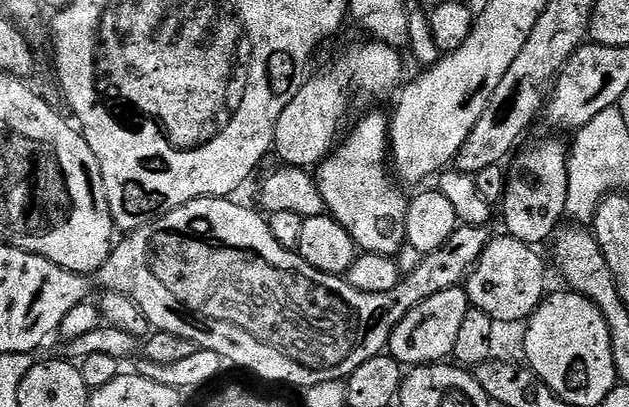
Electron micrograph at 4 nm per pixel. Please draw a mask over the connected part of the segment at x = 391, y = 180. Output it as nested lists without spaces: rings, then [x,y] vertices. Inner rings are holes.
[[[367,112],[362,115],[363,118],[355,127],[350,127],[351,135],[347,139],[340,141],[338,145],[332,149],[331,153],[319,163],[317,169],[314,171],[315,182],[319,186],[319,191],[323,197],[323,205],[326,213],[337,220],[337,224],[341,224],[341,228],[345,228],[349,232],[349,236],[353,236],[356,247],[360,251],[368,254],[389,254],[392,256],[398,255],[399,250],[402,249],[404,243],[407,241],[407,233],[405,232],[405,216],[407,215],[407,204],[409,201],[408,195],[403,195],[404,187],[397,181],[396,175],[393,173],[392,167],[389,165],[389,147],[391,144],[391,123],[388,115],[371,114],[375,112]]]

